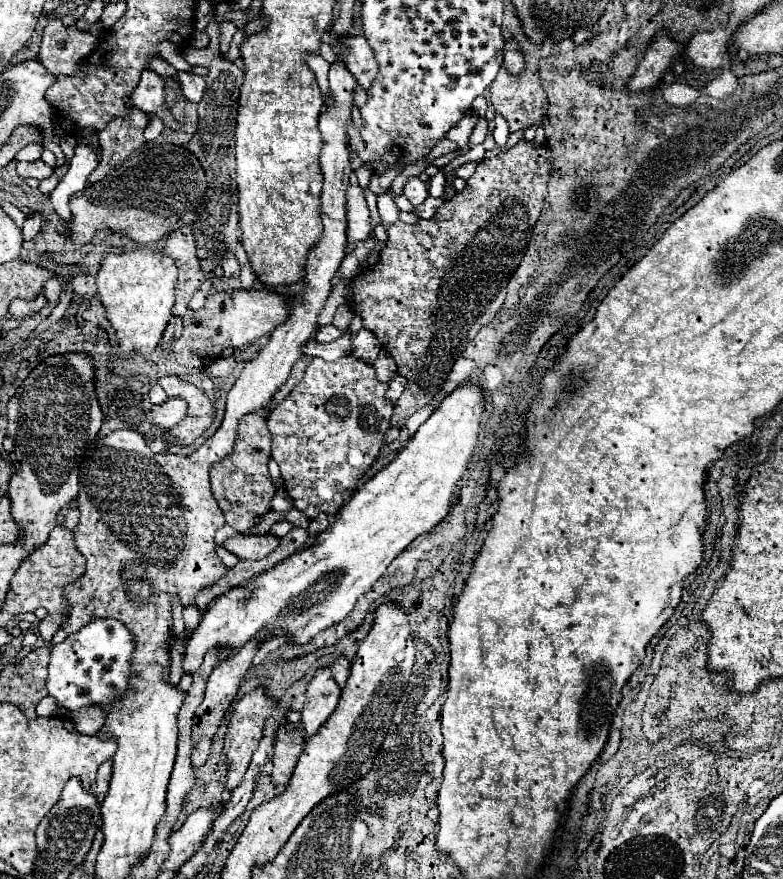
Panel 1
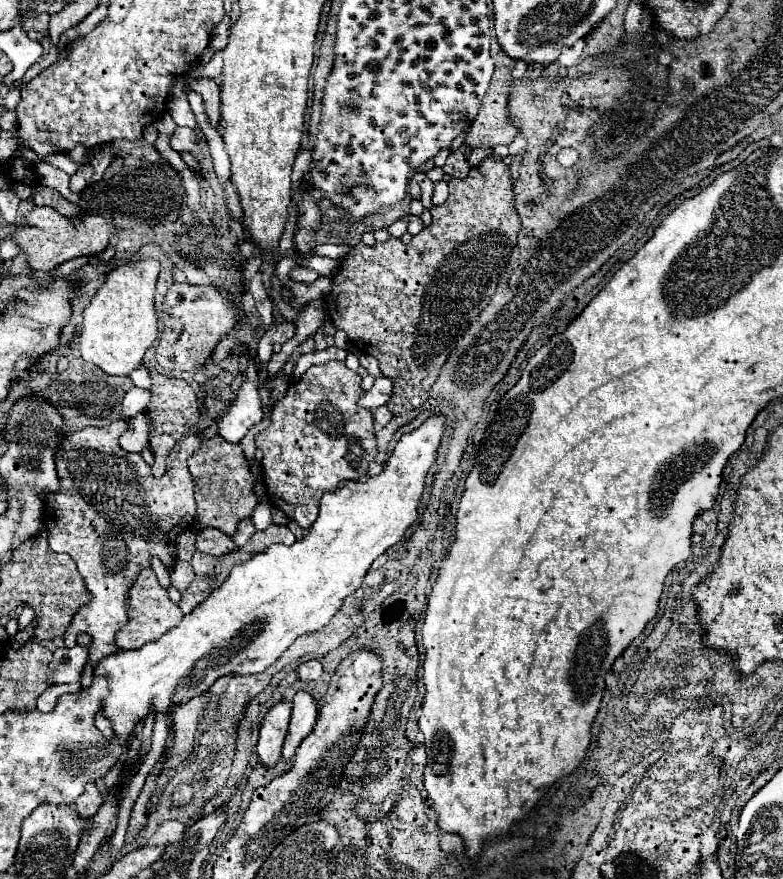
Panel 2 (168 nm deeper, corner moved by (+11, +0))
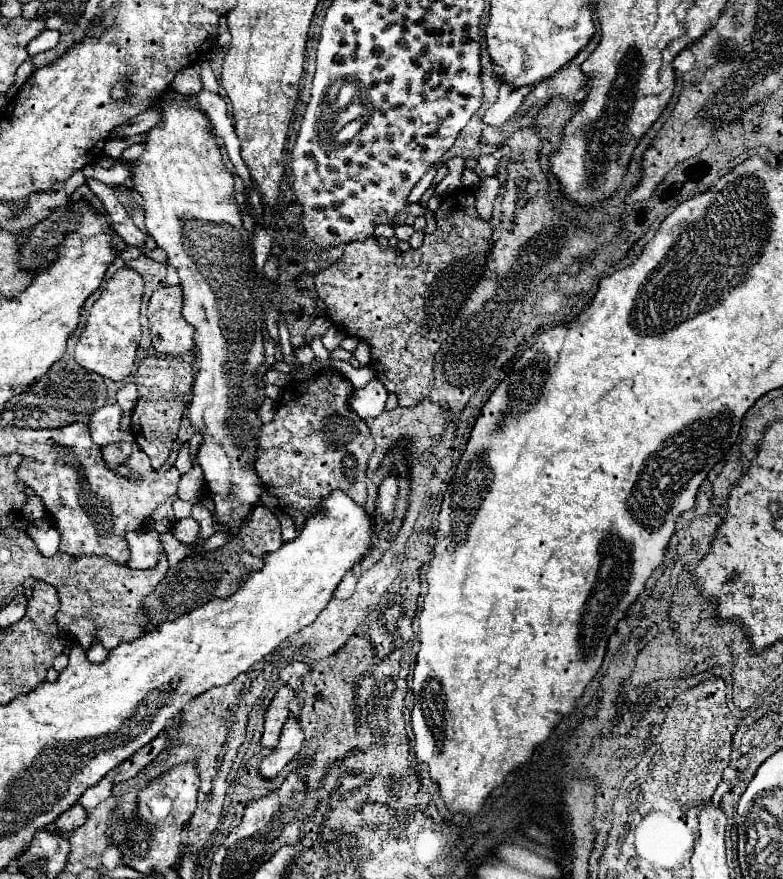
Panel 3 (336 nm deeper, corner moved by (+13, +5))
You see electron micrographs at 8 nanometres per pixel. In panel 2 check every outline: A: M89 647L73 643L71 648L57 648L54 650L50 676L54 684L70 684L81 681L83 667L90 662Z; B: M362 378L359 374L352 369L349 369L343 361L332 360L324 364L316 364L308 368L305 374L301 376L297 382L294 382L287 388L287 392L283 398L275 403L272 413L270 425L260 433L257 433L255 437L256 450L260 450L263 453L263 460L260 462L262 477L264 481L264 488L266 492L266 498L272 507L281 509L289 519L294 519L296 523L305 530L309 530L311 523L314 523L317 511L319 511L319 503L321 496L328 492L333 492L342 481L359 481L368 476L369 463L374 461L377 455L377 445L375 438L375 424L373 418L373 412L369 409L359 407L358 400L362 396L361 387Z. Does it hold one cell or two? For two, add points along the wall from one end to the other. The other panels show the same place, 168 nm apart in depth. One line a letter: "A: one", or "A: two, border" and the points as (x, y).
A: one
B: one

